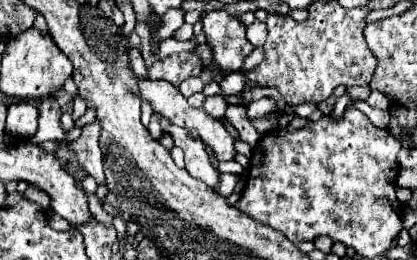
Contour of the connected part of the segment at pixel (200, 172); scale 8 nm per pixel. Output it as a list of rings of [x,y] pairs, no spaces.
[[[169,126],[163,130],[163,134],[169,134],[175,142],[175,146],[179,146],[185,152],[185,160],[187,160],[187,172],[193,178],[199,178],[201,182],[205,182],[207,186],[217,186],[219,182],[219,172],[211,166],[205,146],[201,144],[201,140],[195,140],[189,136],[189,132],[185,128],[179,126]]]

